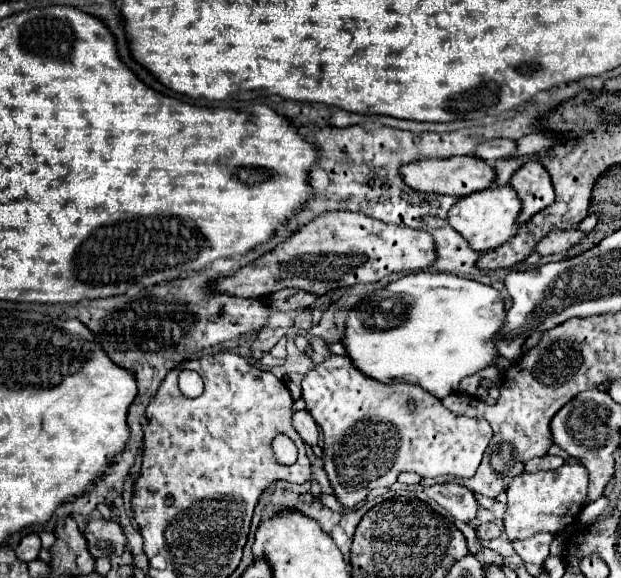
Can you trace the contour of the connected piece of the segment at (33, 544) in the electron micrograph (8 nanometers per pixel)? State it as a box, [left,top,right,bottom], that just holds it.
[16,534,42,562]

